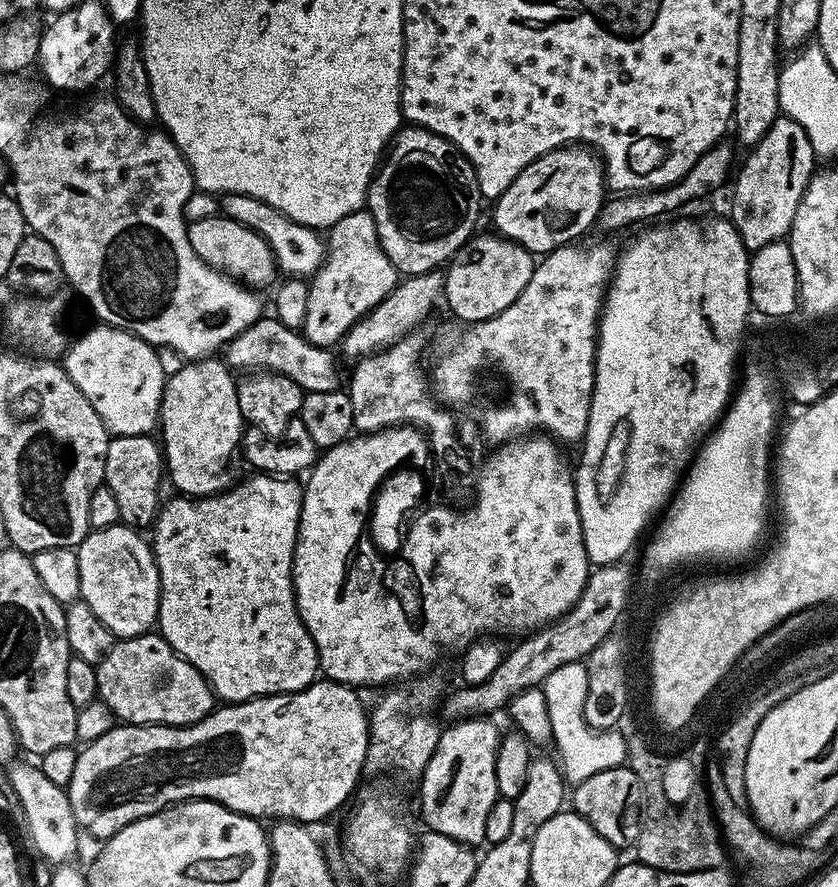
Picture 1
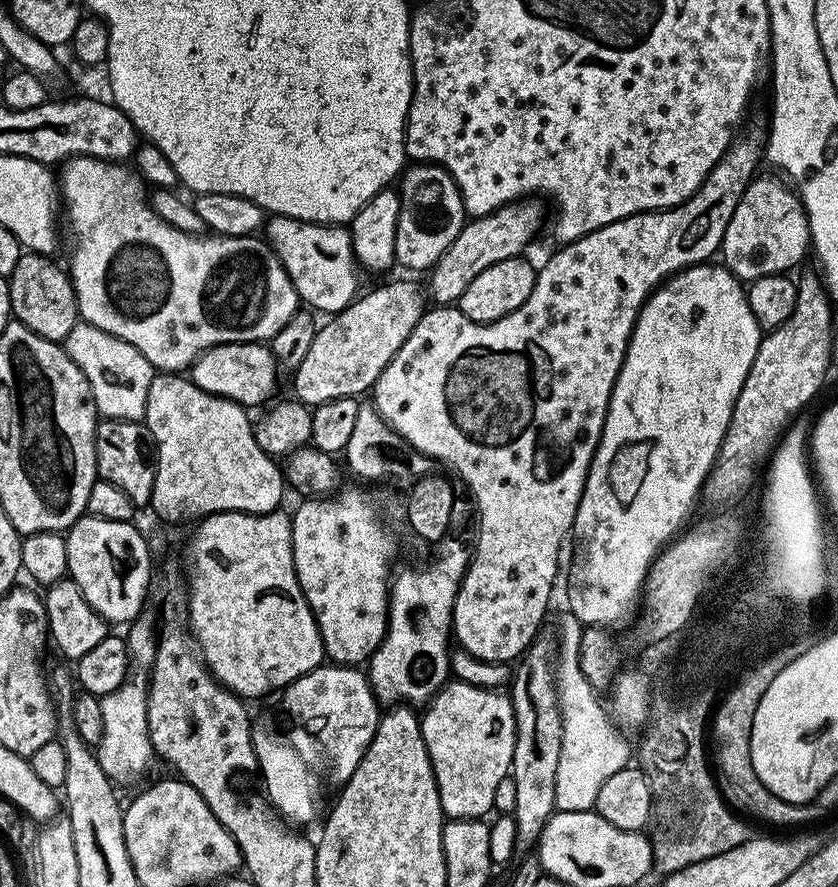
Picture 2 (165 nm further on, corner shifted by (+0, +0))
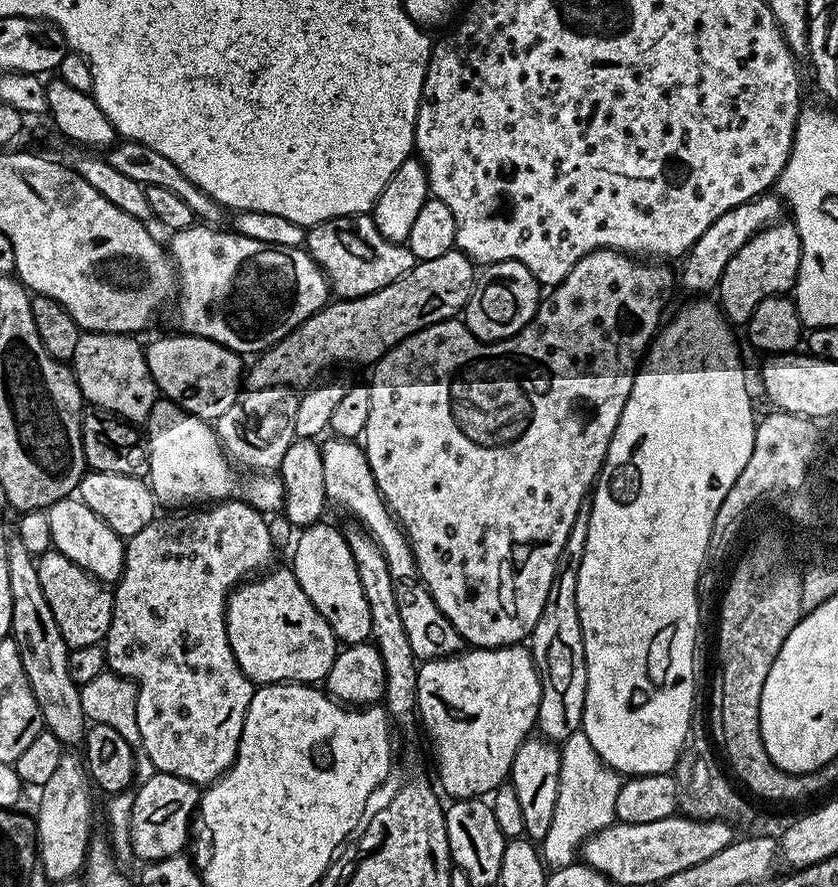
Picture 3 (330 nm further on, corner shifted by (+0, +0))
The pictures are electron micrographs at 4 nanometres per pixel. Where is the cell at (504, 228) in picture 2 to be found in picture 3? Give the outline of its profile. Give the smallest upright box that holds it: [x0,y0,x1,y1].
[246,250,477,390]

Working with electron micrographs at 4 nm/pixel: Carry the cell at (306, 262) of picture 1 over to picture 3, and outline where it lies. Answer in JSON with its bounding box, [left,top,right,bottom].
[306,214,418,300]

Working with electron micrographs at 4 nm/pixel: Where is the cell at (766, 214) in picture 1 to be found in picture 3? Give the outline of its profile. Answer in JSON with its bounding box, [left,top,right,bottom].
[718,222,802,325]

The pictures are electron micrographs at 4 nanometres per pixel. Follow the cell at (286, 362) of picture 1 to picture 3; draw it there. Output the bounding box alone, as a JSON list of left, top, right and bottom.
[144,336,246,422]

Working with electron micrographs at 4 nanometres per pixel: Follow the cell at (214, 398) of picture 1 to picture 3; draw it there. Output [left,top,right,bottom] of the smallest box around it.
[146,399,285,514]

